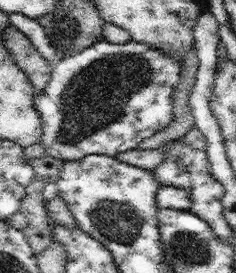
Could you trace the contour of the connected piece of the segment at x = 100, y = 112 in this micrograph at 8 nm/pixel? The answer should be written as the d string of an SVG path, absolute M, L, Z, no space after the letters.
M105 39L86 47L86 49L74 52L69 56L63 57L51 68L51 78L49 84L36 96L33 97L35 108L40 112L42 137L41 144L48 156L66 161L82 159L86 154L99 153L100 155L116 156L119 153L139 147L145 139L152 137L154 134L163 133L173 120L172 94L180 83L180 72L182 63L168 57L159 49L152 49L150 45L138 43L130 40L127 44L116 44Z

